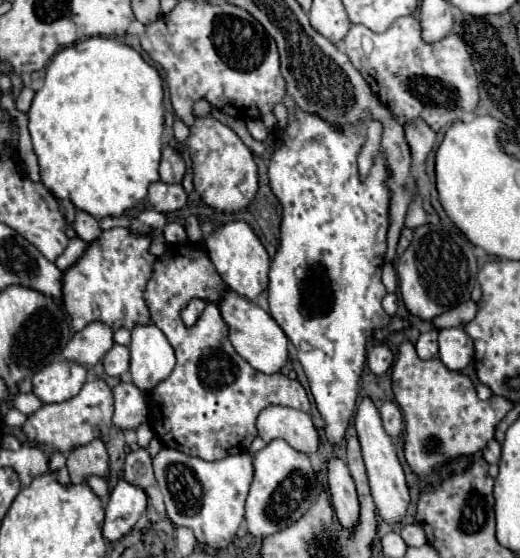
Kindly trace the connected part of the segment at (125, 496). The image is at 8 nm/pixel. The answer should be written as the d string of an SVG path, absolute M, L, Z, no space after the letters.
M120 479L118 485L114 487L112 495L110 495L110 503L106 505L106 519L104 519L104 527L102 527L102 533L106 539L110 541L118 541L122 535L130 533L130 529L136 525L138 517L146 511L146 493L144 489Z

